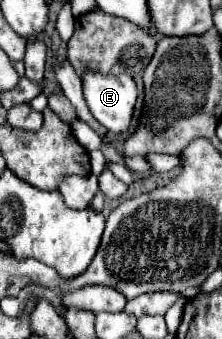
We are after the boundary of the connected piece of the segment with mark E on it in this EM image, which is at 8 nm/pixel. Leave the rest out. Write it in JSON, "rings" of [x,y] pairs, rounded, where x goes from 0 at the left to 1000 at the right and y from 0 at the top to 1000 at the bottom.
{"rings":[[[392,209],[374,221],[374,280],[383,280],[383,298],[419,333],[419,345],[473,369],[500,392],[563,392],[590,369],[590,351],[599,351],[599,322],[608,322],[608,304],[617,304],[617,251],[608,239],[581,227],[581,221],[455,221],[455,215],[419,215],[419,209]]]}

